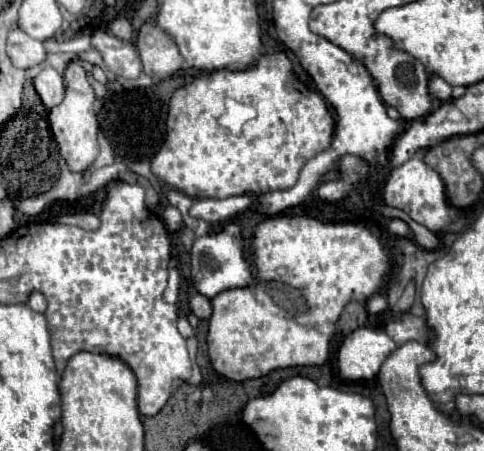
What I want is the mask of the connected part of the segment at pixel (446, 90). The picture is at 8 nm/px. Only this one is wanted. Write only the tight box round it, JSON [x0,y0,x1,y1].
[429,76,453,102]

